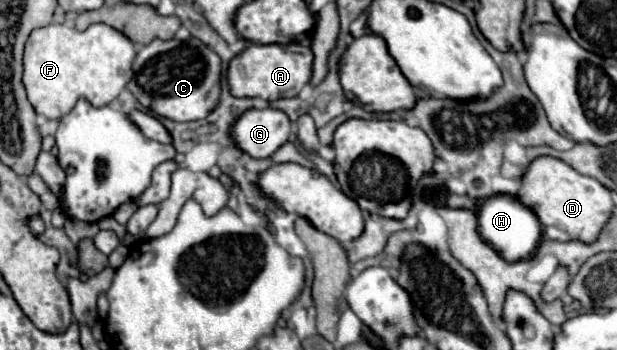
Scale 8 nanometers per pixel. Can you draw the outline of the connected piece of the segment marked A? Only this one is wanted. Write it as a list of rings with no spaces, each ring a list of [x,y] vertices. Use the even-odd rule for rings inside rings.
[[[250,45],[228,65],[228,85],[234,97],[260,97],[276,101],[280,97],[296,97],[312,75],[312,51],[308,45]]]

